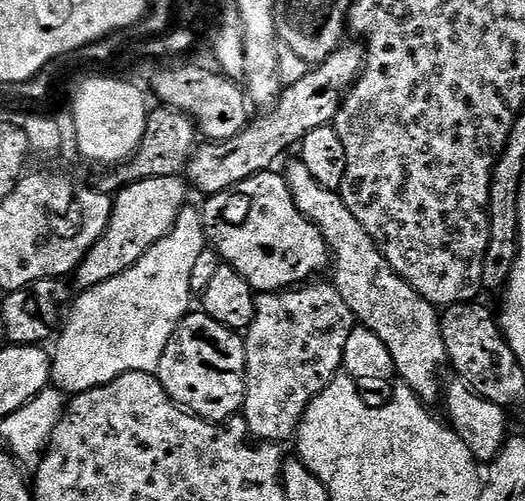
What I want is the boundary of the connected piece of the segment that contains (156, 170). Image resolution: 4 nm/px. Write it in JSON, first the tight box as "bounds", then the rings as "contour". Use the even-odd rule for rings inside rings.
{"bounds":[98,107,198,195],"contour":[[[156,107],[147,114],[145,135],[140,145],[129,159],[115,167],[109,168],[109,173],[104,173],[98,182],[100,192],[115,195],[125,185],[141,181],[142,179],[162,179],[175,177],[185,172],[188,158],[198,144],[198,130],[192,118],[179,113],[176,109]]]}

